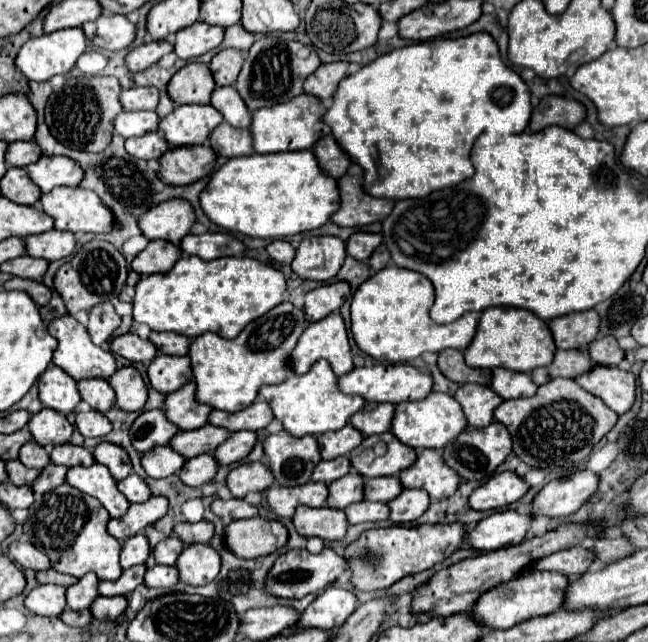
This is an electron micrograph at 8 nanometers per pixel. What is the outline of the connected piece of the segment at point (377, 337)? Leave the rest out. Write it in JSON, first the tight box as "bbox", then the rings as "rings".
{"bbox":[350,264,478,362],"rings":[[[394,264],[376,272],[356,290],[350,306],[350,330],[358,348],[380,362],[408,362],[424,352],[440,352],[446,348],[464,350],[478,326],[476,314],[464,314],[456,322],[438,326],[430,320],[432,282],[420,272],[404,270]]]}

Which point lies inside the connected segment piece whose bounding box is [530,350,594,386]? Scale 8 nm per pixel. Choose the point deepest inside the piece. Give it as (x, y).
(567, 363)

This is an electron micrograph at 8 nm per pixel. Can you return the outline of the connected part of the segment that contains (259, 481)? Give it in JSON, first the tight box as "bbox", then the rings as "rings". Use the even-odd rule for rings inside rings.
{"bbox":[226,462,274,498],"rings":[[[248,462],[240,464],[238,468],[230,470],[226,476],[226,486],[234,498],[244,498],[250,490],[266,490],[274,482],[272,472],[262,462]]]}

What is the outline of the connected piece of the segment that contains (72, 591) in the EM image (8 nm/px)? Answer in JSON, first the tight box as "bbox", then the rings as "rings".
{"bbox":[66,574,98,610],"rings":[[[86,574],[76,584],[66,588],[66,604],[72,610],[88,608],[94,602],[96,596],[98,596],[98,578],[96,578],[96,574]]]}

